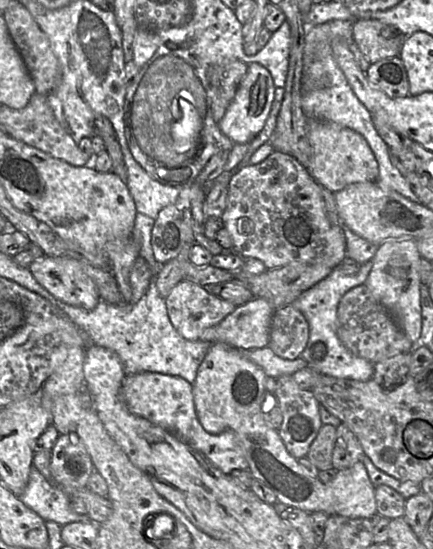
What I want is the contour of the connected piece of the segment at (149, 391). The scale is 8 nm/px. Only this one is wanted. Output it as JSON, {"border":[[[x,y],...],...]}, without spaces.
{"border":[[[153,372],[127,374],[121,387],[121,397],[128,410],[163,428],[179,441],[204,455],[223,474],[233,470],[247,470],[248,462],[237,435],[225,430],[218,435],[210,435],[200,424],[194,405],[192,384],[179,376]]]}

